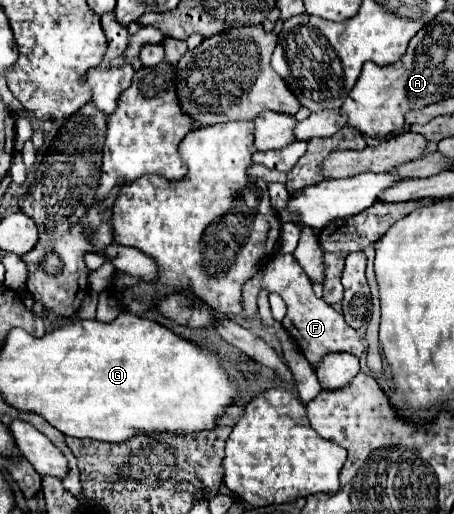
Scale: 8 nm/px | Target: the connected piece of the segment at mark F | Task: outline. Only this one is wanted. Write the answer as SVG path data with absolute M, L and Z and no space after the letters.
M276 254L264 270L260 270L254 278L250 278L244 288L242 288L242 316L252 320L258 314L258 294L260 290L274 292L286 302L286 316L282 320L282 326L290 332L290 336L296 340L298 348L306 356L312 368L316 368L324 356L336 354L336 352L350 352L354 356L364 354L364 344L362 338L354 328L350 328L342 314L334 310L330 304L326 304L322 298L316 298L312 292L312 282L306 276L306 272L300 268L298 260L292 254Z

